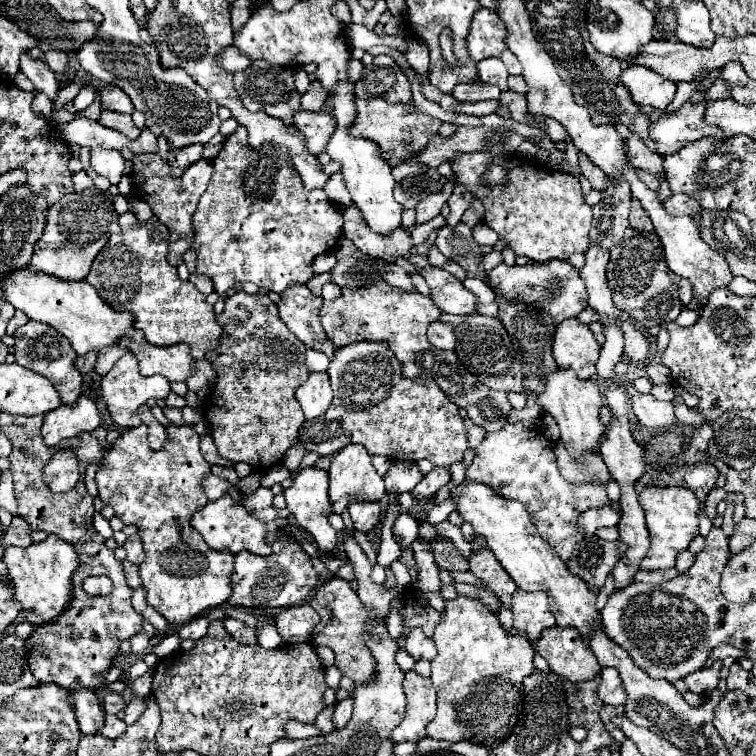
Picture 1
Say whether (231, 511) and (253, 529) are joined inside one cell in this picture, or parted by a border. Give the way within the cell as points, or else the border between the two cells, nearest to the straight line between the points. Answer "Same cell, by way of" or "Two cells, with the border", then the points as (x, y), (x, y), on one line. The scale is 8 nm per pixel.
Same cell, by way of (243, 522)

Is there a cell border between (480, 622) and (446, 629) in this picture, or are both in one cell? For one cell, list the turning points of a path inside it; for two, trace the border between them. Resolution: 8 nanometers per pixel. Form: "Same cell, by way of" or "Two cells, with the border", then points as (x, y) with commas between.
Same cell, by way of (462, 620)

